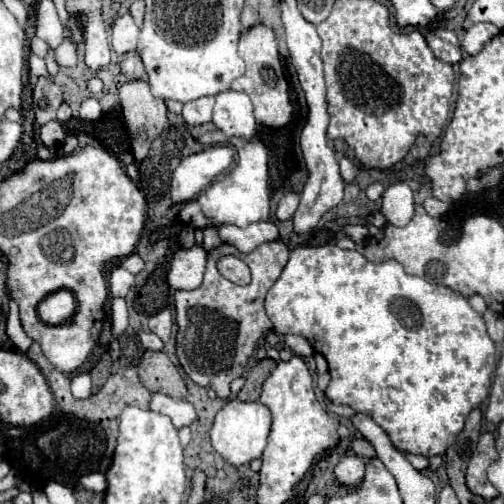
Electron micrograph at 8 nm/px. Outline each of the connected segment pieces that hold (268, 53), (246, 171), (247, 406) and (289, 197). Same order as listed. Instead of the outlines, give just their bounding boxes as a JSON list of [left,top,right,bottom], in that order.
[[230,25,292,127],[198,129,270,227],[210,399,272,467],[276,193,300,221]]

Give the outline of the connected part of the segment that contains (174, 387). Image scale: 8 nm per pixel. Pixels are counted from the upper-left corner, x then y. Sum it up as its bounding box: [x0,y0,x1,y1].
[138,351,186,399]

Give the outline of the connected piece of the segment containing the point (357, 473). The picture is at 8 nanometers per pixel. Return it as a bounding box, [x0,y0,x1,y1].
[334,457,364,487]

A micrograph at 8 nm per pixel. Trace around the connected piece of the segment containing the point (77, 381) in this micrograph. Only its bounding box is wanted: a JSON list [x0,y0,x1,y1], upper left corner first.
[72,373,92,399]

